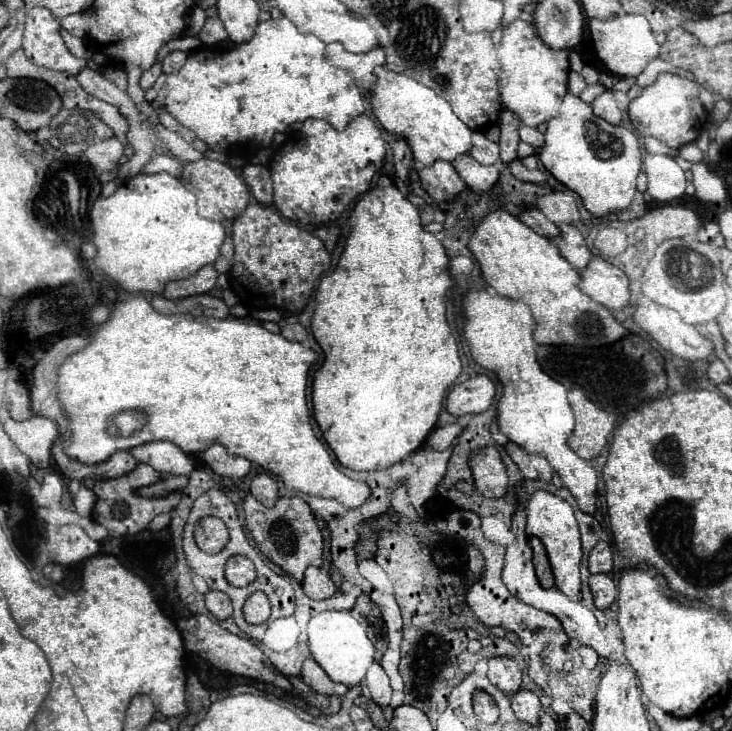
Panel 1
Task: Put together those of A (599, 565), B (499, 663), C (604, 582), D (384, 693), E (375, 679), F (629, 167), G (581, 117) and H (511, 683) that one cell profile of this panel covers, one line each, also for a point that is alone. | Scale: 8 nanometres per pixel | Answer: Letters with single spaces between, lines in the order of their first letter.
A
B H
C
D E
F G

